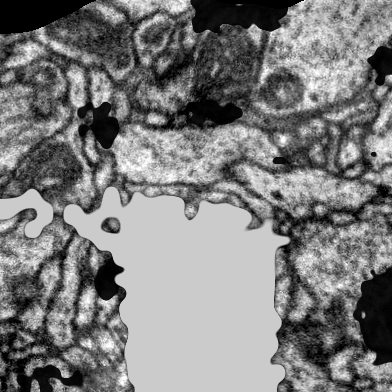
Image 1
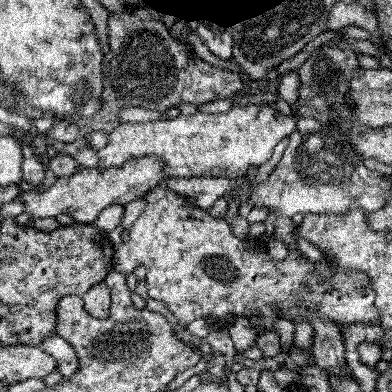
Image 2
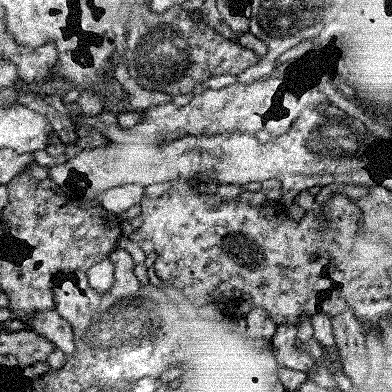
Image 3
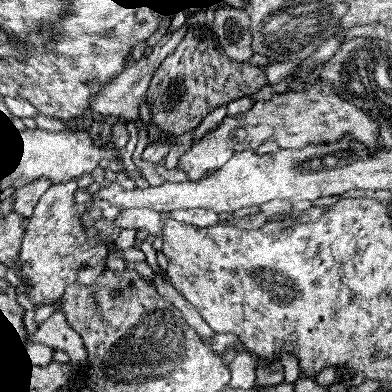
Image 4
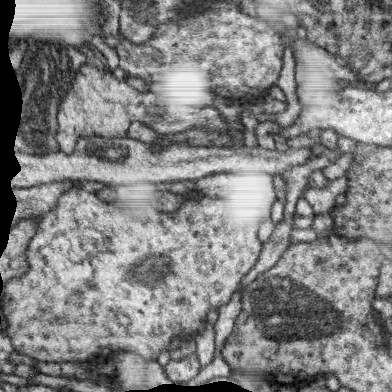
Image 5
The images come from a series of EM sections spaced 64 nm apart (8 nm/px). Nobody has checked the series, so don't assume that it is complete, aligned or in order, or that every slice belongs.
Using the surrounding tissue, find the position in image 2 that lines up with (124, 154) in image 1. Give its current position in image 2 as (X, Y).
(253, 142)

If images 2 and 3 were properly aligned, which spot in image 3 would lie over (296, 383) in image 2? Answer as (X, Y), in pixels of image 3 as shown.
(310, 359)

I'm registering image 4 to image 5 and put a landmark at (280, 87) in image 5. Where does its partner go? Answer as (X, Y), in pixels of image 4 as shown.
(149, 132)

